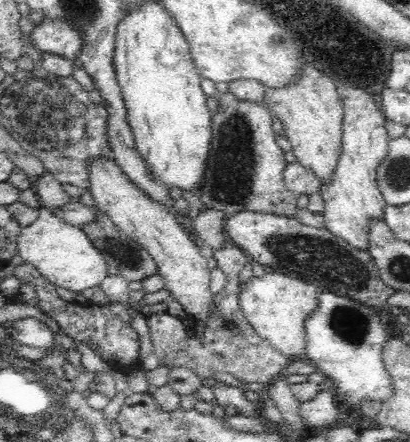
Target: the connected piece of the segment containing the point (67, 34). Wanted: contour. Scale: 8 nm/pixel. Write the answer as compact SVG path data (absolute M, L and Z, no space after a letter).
M42 20L34 25L34 30L27 35L43 55L58 54L69 61L75 60L81 50L81 33L66 22L66 20Z

